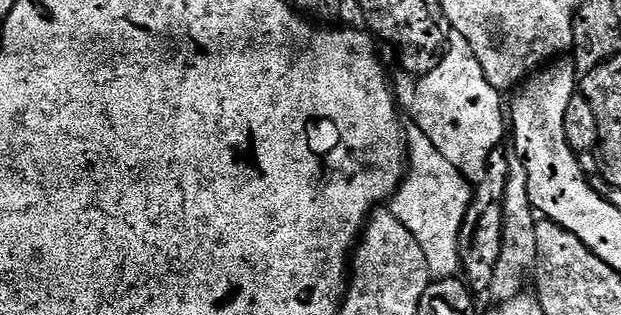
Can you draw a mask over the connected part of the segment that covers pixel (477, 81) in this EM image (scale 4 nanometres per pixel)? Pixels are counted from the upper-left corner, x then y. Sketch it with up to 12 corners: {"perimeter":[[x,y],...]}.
{"perimeter":[[454,30],[410,118],[477,184],[506,136],[501,91]]}

